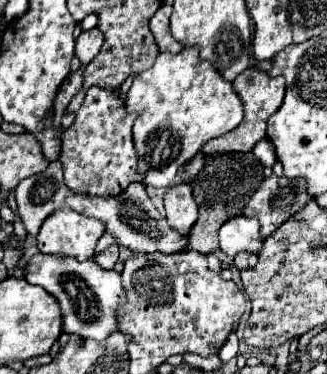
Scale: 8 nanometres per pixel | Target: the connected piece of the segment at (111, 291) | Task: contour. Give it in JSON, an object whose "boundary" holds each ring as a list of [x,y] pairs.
{"boundary":[[[36,253],[24,267],[24,279],[30,285],[44,287],[50,295],[58,299],[66,333],[82,337],[82,333],[112,333],[118,329],[116,309],[126,301],[120,273],[104,271],[94,259],[80,263],[74,261],[74,257],[52,257]]]}

